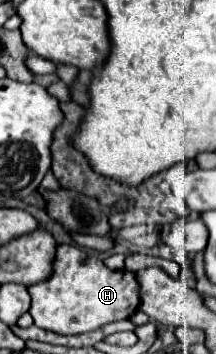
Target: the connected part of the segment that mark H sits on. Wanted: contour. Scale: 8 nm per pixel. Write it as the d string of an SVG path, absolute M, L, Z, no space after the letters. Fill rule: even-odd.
M67 243L57 247L51 277L31 285L29 295L29 313L35 325L63 335L79 335L113 321L129 319L139 309L139 283L135 273L109 269L99 257Z

